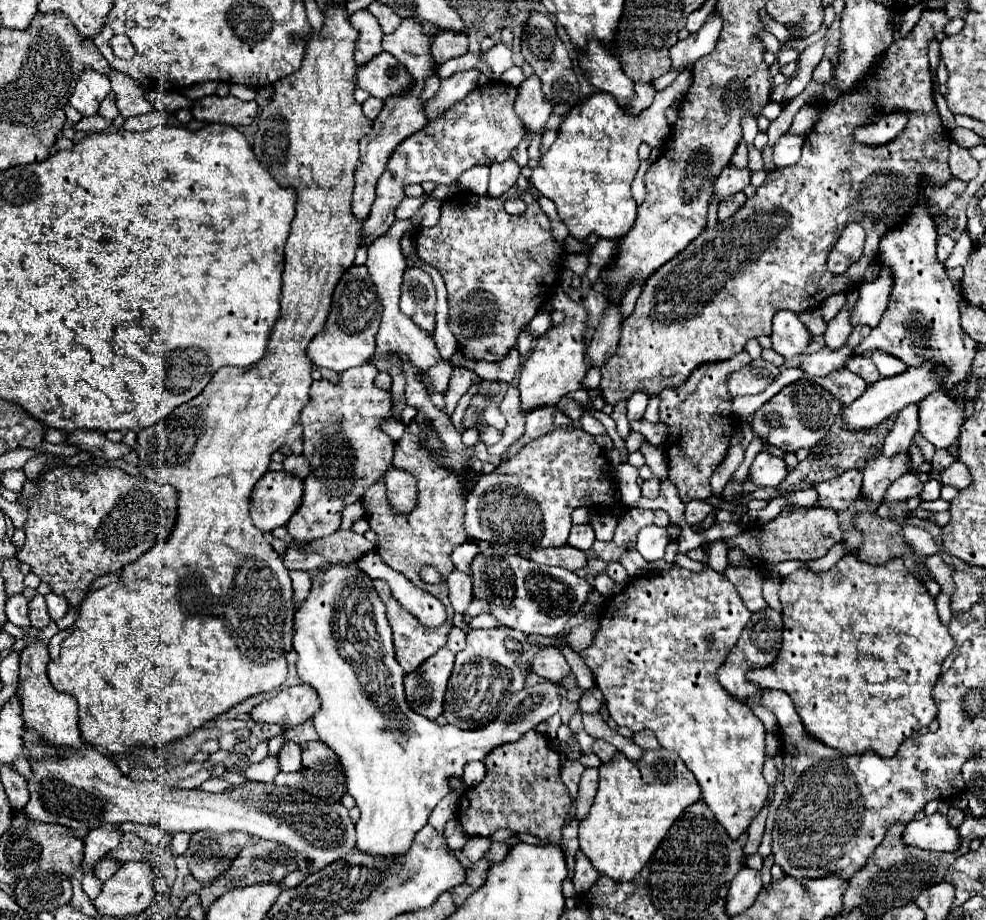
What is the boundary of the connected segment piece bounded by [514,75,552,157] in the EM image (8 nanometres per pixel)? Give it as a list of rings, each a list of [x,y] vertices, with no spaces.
[[[536,75],[528,77],[520,87],[518,87],[518,97],[514,101],[514,111],[520,117],[524,129],[530,131],[530,141],[528,141],[528,155],[530,157],[540,157],[540,139],[542,133],[546,131],[546,121],[552,113],[550,101],[544,97],[540,79]]]

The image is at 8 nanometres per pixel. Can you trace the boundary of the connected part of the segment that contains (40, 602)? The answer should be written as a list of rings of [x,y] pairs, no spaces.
[[[36,595],[30,603],[28,603],[28,619],[30,619],[30,625],[36,627],[36,629],[42,629],[48,625],[50,617],[48,617],[48,609],[46,609],[46,601],[42,595]]]

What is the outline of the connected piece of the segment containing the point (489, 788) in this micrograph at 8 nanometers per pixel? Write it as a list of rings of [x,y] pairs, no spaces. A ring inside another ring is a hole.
[[[528,731],[520,741],[494,749],[484,765],[486,779],[462,793],[458,803],[458,819],[466,835],[488,837],[496,829],[508,827],[514,833],[530,833],[558,843],[572,801],[560,779],[560,755],[550,749],[548,739],[538,731]]]

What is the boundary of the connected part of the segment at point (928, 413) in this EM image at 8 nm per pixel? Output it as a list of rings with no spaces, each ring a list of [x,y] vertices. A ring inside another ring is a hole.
[[[934,391],[920,403],[920,433],[936,449],[948,449],[958,441],[964,423],[964,405],[942,391]]]

